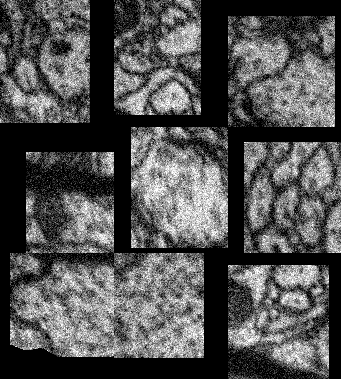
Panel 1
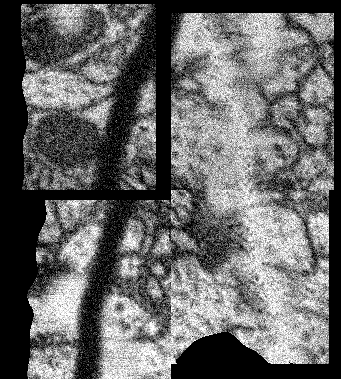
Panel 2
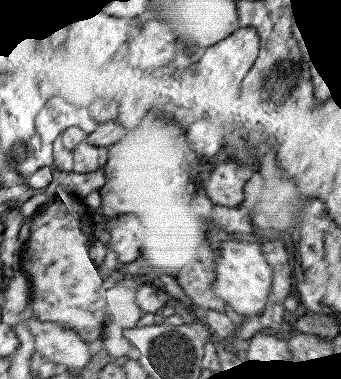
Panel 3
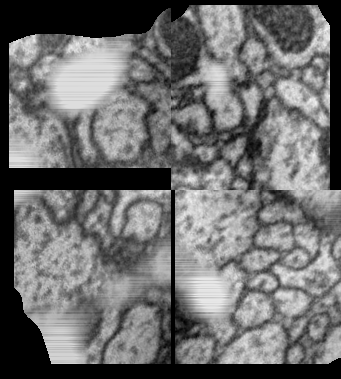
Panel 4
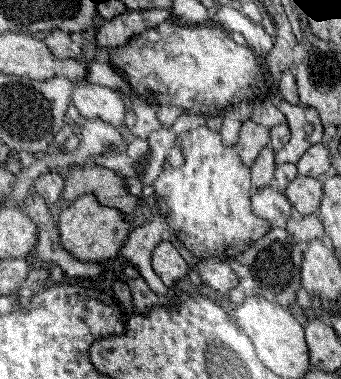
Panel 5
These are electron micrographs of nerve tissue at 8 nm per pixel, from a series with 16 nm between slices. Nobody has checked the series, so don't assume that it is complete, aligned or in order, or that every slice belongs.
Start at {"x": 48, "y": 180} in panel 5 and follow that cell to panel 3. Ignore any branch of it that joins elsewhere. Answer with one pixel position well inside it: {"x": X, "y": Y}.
{"x": 219, "y": 323}

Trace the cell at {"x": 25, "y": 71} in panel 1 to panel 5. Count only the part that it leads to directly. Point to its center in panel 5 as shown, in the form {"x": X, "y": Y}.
{"x": 288, "y": 91}

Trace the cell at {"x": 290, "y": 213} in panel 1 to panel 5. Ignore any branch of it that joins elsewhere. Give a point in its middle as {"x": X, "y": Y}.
{"x": 286, "y": 173}

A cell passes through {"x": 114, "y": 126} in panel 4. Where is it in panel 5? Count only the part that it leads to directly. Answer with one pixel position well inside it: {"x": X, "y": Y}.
{"x": 98, "y": 234}

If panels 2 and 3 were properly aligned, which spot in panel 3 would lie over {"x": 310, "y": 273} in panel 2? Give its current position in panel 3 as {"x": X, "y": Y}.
{"x": 257, "y": 29}

